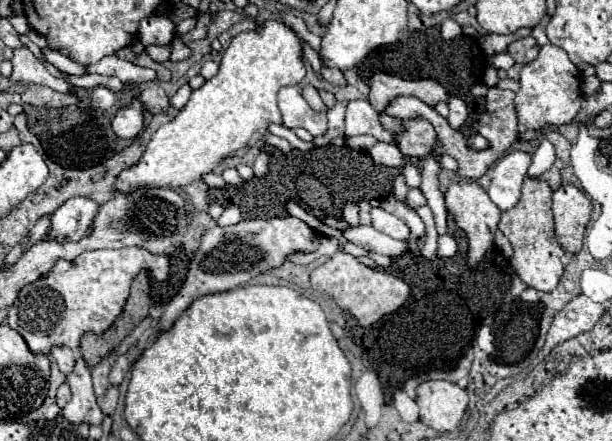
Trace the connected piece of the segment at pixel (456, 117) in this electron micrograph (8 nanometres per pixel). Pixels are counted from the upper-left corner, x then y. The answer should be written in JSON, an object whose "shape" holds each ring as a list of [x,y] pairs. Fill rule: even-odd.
{"shape":[[[450,96],[448,106],[450,106],[448,122],[450,122],[450,126],[452,126],[452,128],[456,128],[456,130],[458,130],[458,128],[466,122],[466,118],[468,118],[468,106],[466,106],[466,102],[464,102],[464,100],[460,100],[458,96]]]}

